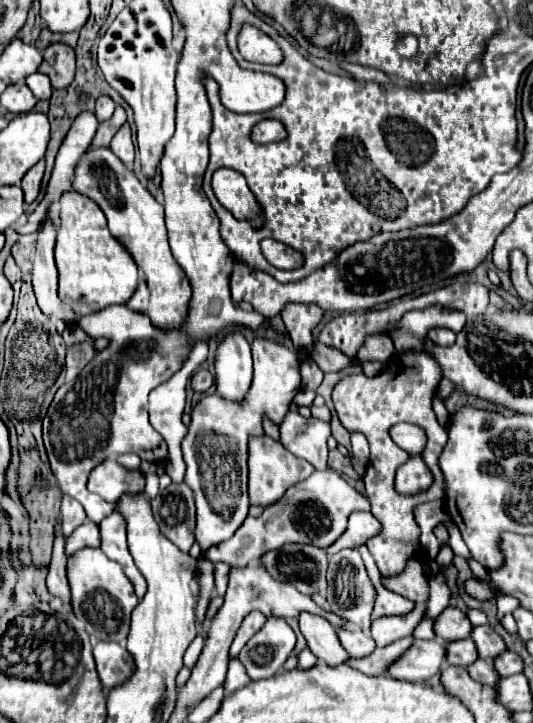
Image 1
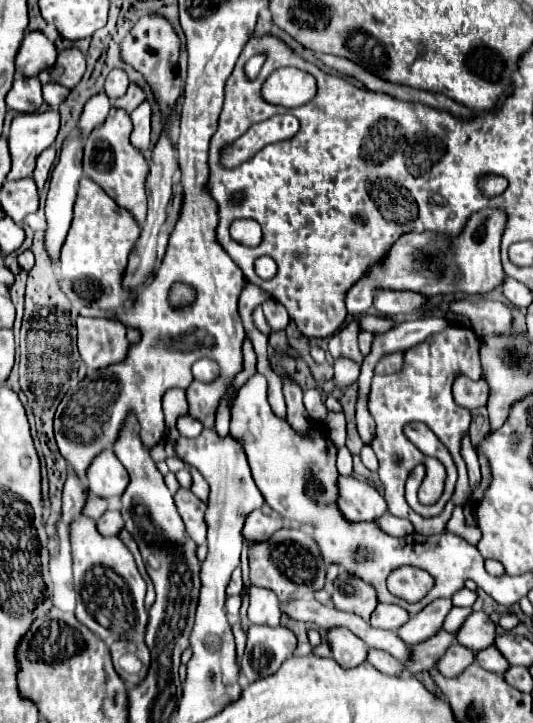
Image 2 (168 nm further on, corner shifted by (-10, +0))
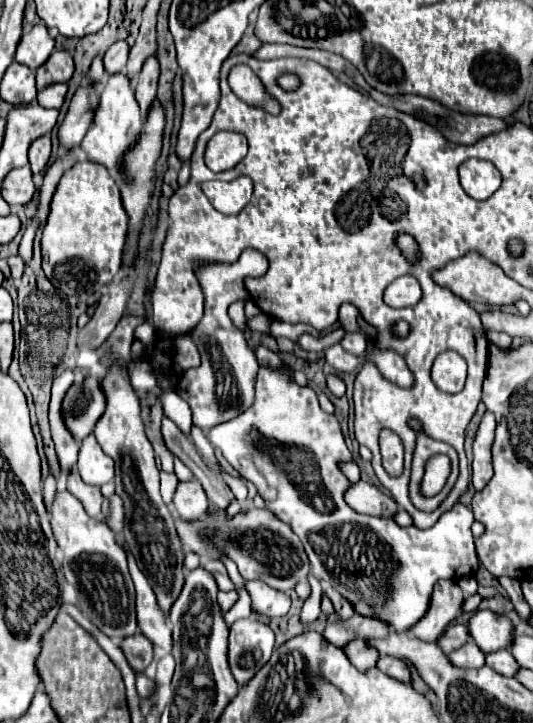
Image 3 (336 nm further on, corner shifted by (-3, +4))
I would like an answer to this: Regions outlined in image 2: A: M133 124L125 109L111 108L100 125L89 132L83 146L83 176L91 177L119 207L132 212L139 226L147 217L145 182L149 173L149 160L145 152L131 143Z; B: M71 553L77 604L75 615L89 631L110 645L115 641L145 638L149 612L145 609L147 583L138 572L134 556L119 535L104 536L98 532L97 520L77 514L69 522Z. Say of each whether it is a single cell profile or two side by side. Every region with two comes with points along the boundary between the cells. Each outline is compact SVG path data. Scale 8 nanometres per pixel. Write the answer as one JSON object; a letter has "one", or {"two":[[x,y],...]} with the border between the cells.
{"A":"one","B":"one"}

